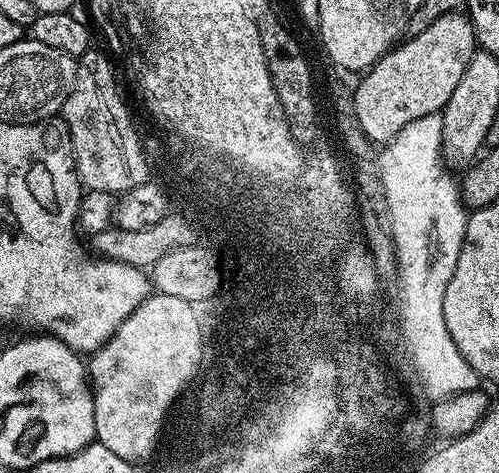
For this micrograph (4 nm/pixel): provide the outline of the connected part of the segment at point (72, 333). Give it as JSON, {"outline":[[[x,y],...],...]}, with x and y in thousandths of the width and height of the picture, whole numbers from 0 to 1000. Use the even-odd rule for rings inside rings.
{"outline":[[[182,539],[174,552],[156,552],[156,569],[132,569],[124,577],[124,603],[60,603],[52,611],[44,691],[120,717],[158,751],[186,751],[234,700],[240,683],[281,649],[303,611],[287,571]],[[84,628],[100,628],[100,636],[84,636]]]}

